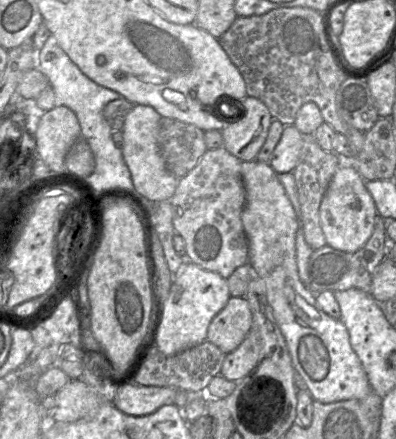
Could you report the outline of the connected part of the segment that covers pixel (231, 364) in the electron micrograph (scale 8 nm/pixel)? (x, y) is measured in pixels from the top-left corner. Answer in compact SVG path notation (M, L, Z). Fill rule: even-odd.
M251 329L243 342L226 354L219 375L237 383L255 369L261 349L262 340L259 332Z

